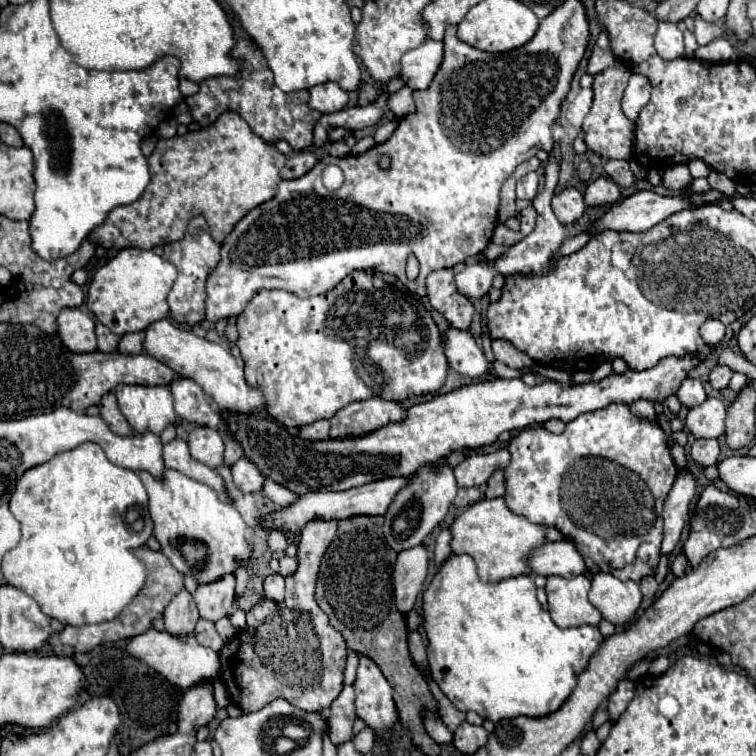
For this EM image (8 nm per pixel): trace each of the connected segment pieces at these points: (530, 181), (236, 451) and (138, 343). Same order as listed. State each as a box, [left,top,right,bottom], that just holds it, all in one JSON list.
[[517,173,539,201],[225,435,243,467],[115,333,145,355]]

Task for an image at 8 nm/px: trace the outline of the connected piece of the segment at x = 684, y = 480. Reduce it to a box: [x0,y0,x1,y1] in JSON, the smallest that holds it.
[661,473,695,555]

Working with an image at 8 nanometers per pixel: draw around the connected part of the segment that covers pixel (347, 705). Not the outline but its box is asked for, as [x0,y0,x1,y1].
[327,687,357,745]

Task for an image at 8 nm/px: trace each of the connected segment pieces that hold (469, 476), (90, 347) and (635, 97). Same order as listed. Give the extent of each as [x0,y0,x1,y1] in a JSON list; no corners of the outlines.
[[455,449,509,487],[57,309,97,353],[621,73,651,121]]

